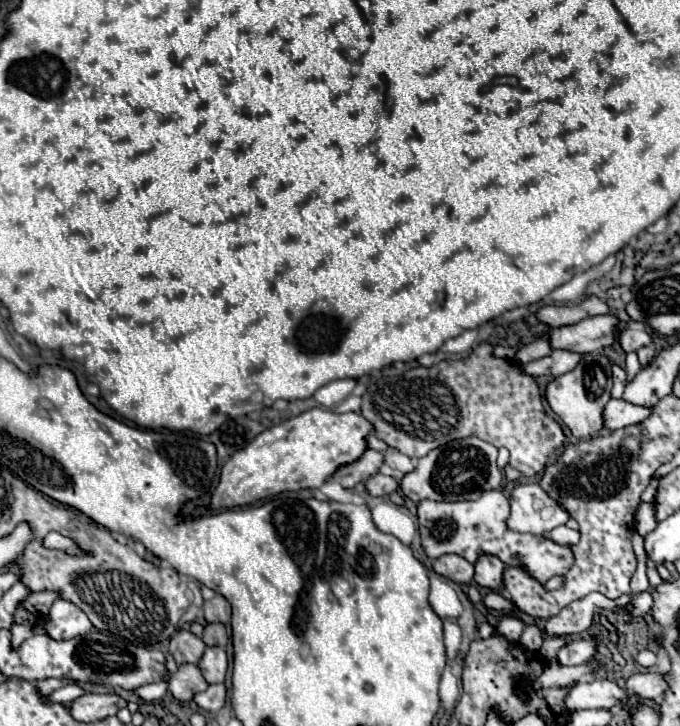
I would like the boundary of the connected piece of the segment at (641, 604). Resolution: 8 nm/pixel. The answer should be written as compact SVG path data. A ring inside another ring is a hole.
M640 592L638 596L634 596L632 602L630 602L630 606L632 606L632 614L636 614L636 616L648 614L648 610L652 608L652 596L650 596L650 592Z

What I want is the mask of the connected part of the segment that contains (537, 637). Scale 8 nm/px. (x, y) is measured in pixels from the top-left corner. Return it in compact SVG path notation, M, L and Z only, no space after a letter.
M536 624L524 628L524 632L522 632L522 636L520 636L520 644L522 644L524 648L528 648L528 650L538 650L538 648L542 646L542 642L544 642L542 630L540 630Z

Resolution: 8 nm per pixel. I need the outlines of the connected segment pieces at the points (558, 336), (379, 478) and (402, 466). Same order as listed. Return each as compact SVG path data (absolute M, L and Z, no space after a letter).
M604 314L604 316L592 316L592 318L584 318L578 324L572 326L562 326L562 328L554 328L550 334L550 344L552 348L564 348L564 350L572 350L572 352L594 352L594 350L602 350L606 346L612 346L616 340L616 330L620 330L620 320L614 314Z
M374 474L372 478L366 480L366 488L372 496L388 496L400 488L400 484L392 476L384 474Z
M388 448L388 450L384 452L384 458L386 458L386 464L396 471L395 479L398 482L400 482L405 474L412 472L412 470L416 468L414 460L408 458L406 454L400 454L396 448Z

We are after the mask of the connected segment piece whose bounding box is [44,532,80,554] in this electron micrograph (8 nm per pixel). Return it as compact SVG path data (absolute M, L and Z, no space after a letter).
M50 532L50 534L46 536L46 540L44 540L44 546L46 546L46 548L58 548L58 550L64 550L64 552L68 552L68 554L78 554L78 552L80 552L78 546L76 546L70 538L66 538L66 536L58 534L58 532Z

